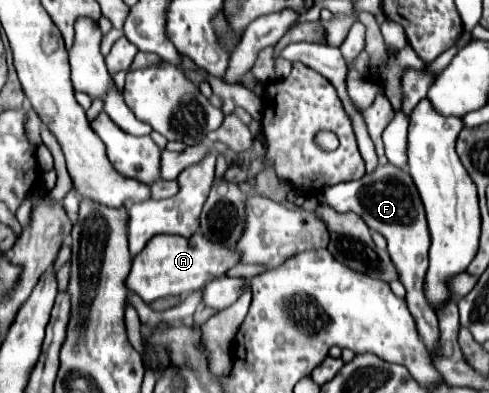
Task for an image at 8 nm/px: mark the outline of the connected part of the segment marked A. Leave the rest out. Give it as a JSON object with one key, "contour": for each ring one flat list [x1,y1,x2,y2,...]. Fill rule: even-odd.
{"contour":[[197,232,193,240,167,234,153,236,147,246,133,258,133,268,127,276,127,290,141,296,145,304,165,296,185,296,187,292,201,290,209,280,223,276,237,262,239,254,235,248,211,242,201,232]]}

